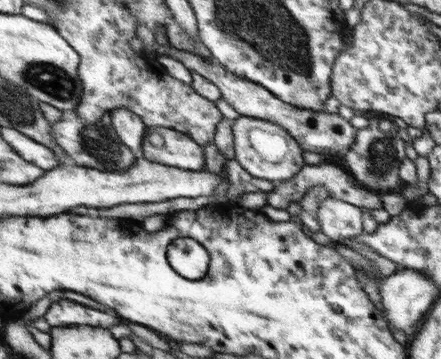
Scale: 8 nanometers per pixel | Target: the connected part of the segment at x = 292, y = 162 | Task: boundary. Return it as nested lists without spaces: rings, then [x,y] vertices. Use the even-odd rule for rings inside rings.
[[[240,115],[234,122],[235,160],[254,177],[267,179],[273,183],[283,182],[295,177],[306,165],[303,147],[280,124],[265,119]]]

